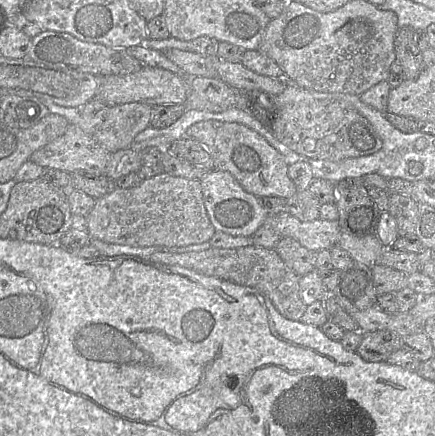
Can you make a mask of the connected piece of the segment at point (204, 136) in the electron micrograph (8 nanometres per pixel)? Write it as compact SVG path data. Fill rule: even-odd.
M205 120L191 125L185 138L198 141L209 151L214 170L229 172L246 192L258 198L288 199L298 191L288 176L289 165L284 156L260 134L243 124Z

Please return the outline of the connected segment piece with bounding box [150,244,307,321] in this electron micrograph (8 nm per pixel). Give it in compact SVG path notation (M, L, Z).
M255 244L237 248L210 247L183 253L155 252L150 258L158 263L179 265L207 276L254 288L264 293L278 312L290 320L301 320L307 307L300 296L300 277L284 263L274 248L263 248Z

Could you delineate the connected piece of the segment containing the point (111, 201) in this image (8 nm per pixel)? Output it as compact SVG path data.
M165 172L143 179L135 187L117 187L96 199L94 208L86 218L91 238L138 247L200 244L209 242L216 232L204 206L200 180Z

